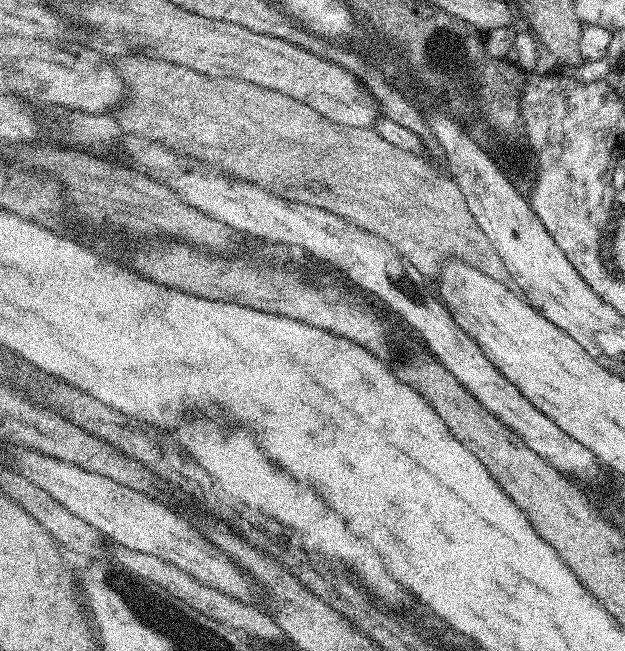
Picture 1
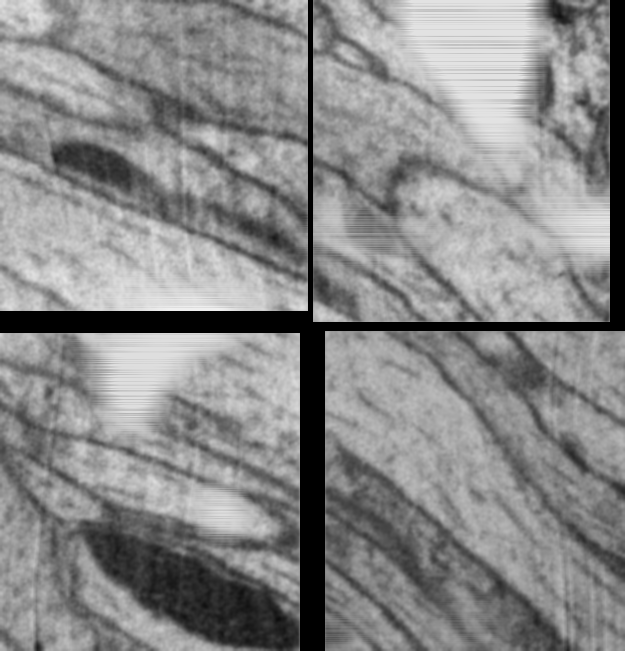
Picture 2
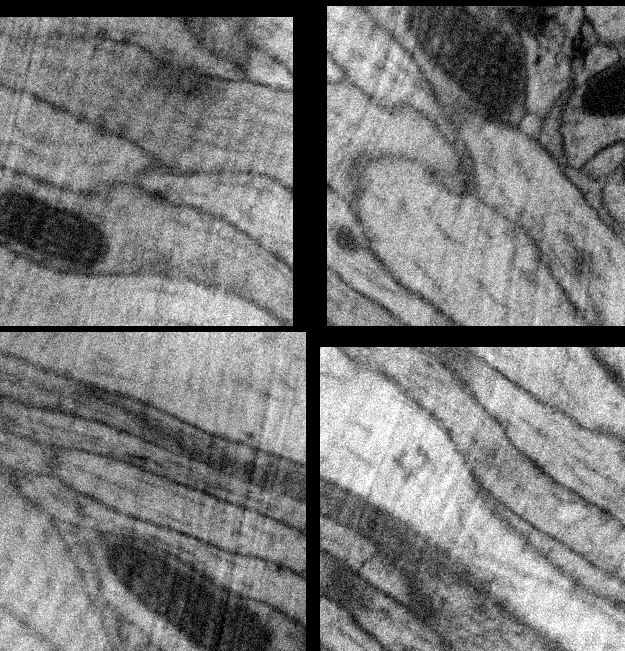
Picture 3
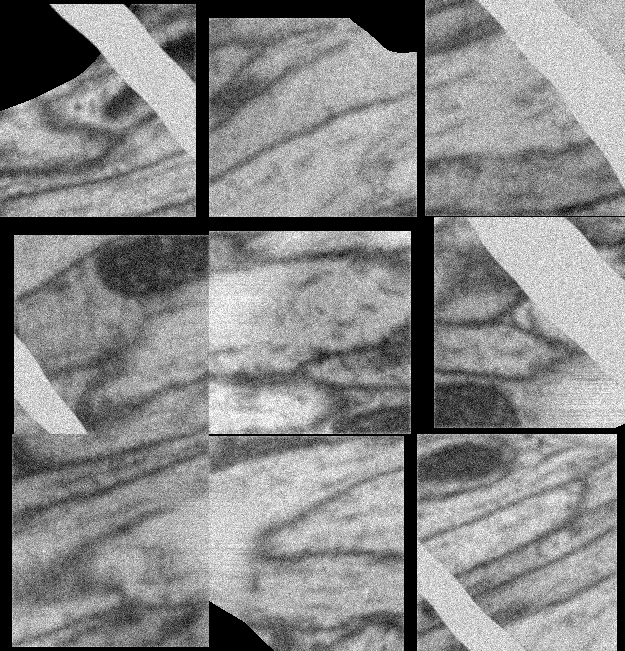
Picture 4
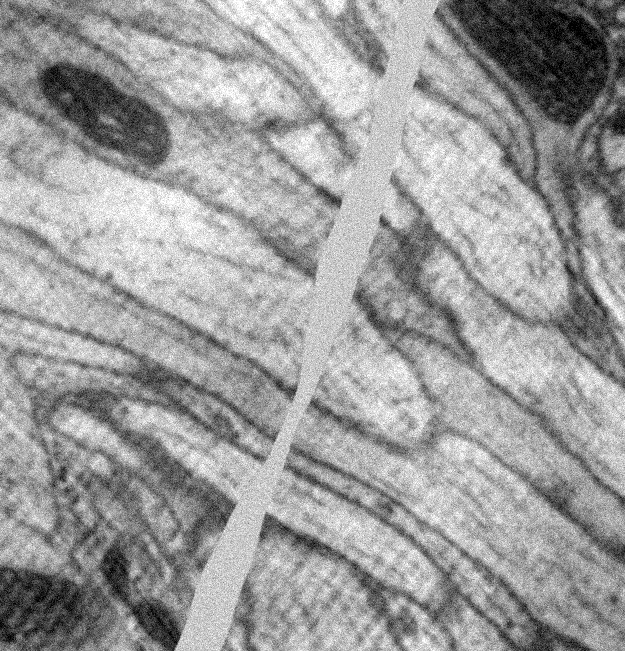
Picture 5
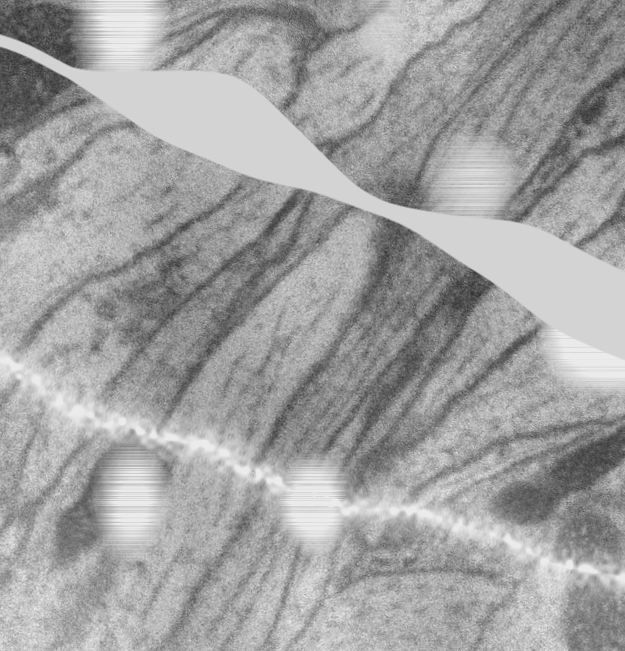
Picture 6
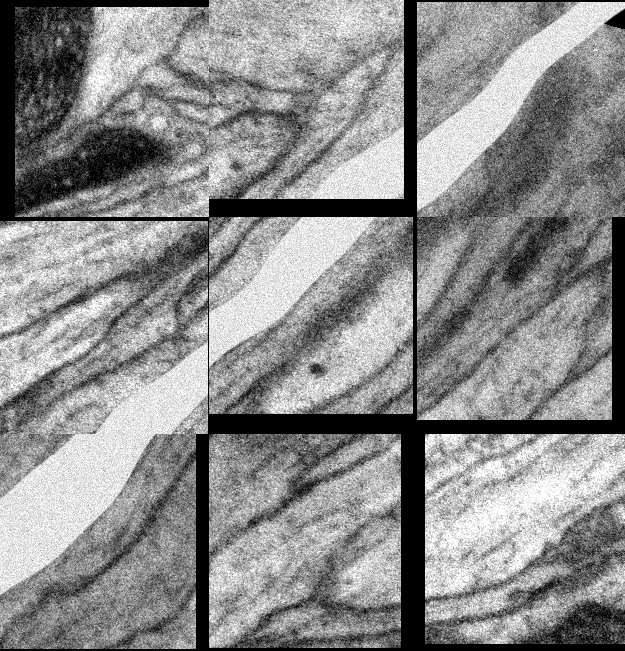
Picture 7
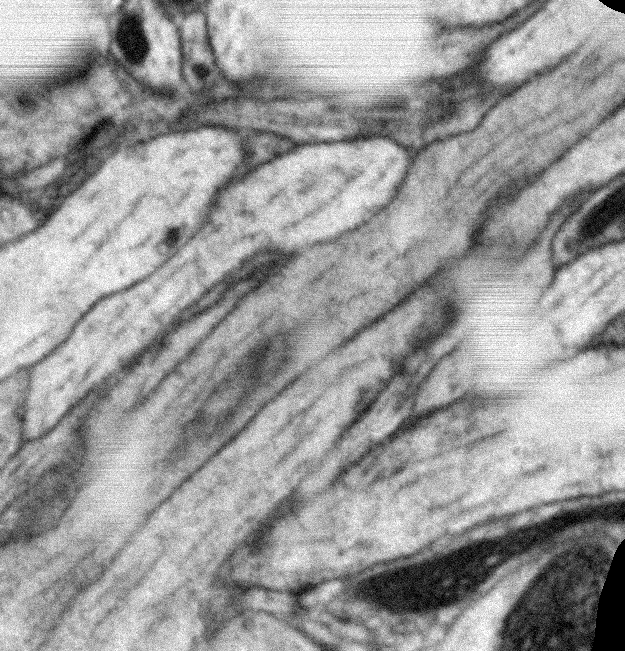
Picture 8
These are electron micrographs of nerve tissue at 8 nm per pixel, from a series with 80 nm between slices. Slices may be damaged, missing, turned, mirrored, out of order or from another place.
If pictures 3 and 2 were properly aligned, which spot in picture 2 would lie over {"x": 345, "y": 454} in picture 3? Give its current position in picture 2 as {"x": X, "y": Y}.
{"x": 390, "y": 439}

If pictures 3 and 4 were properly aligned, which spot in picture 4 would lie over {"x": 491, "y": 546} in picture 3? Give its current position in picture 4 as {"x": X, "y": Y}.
{"x": 48, "y": 584}

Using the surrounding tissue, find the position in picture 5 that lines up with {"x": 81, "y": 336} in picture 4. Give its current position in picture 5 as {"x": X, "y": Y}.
{"x": 215, "y": 134}

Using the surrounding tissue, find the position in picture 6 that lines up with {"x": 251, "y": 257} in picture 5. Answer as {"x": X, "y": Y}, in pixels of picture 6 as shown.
{"x": 237, "y": 341}

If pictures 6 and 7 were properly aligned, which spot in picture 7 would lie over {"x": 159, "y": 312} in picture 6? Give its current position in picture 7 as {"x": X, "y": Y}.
{"x": 438, "y": 407}

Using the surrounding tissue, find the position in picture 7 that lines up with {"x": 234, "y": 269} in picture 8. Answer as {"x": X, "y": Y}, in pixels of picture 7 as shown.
{"x": 368, "y": 466}

